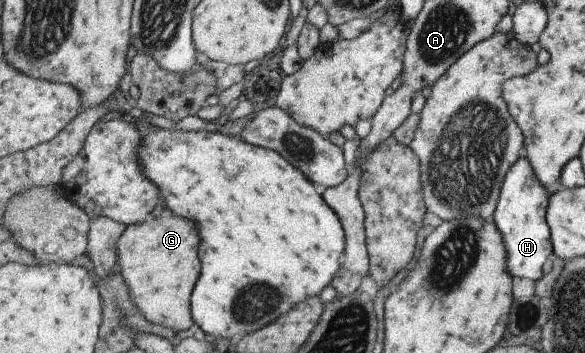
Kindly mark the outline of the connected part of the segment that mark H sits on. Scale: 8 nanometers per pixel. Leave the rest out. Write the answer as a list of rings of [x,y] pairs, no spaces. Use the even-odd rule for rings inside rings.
[[[526,155],[518,158],[501,183],[500,198],[492,214],[494,227],[501,232],[505,240],[507,252],[506,268],[514,279],[530,279],[538,281],[542,277],[542,263],[551,253],[548,241],[548,224],[544,221],[544,207],[546,207],[546,187],[534,175],[533,165],[526,159]]]

